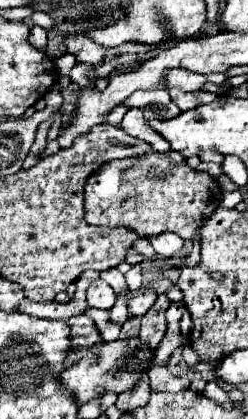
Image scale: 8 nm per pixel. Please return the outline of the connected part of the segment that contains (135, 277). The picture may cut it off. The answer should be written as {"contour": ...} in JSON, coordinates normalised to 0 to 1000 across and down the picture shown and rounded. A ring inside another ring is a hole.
{"contour":[[[544,628],[528,632],[528,642],[504,656],[512,680],[520,690],[560,690],[573,680],[573,637],[569,628]]]}

